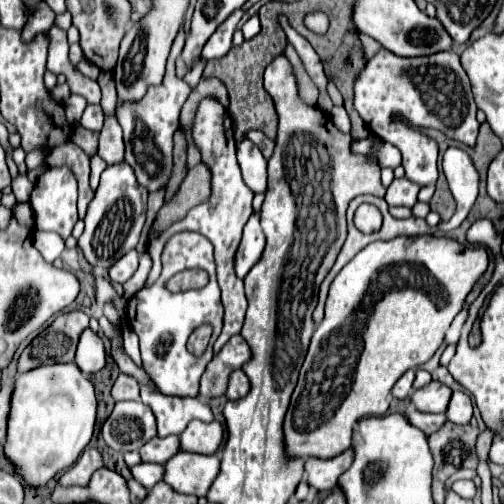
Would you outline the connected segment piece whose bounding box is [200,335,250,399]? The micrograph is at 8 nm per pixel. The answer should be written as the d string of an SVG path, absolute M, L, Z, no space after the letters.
M240 335L230 337L222 351L214 355L214 359L206 365L206 371L200 379L200 395L204 395L206 399L224 395L228 375L234 369L240 369L242 363L246 363L248 359L250 359L248 343Z

